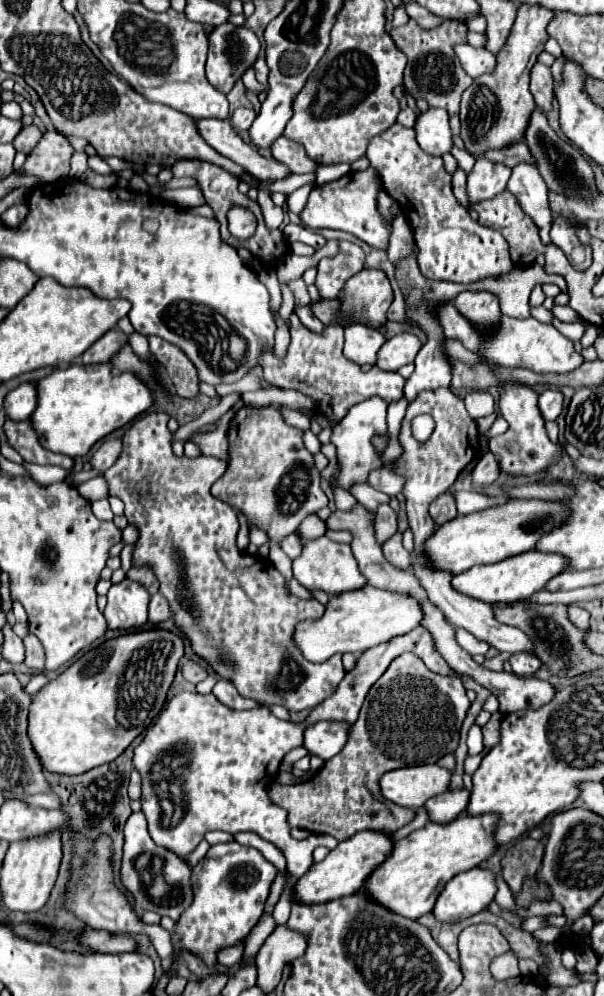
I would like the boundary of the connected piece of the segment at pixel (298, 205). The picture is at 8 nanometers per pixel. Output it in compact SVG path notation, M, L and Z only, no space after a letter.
M309 183L291 193L287 199L289 211L299 215L307 203L312 188L313 184Z

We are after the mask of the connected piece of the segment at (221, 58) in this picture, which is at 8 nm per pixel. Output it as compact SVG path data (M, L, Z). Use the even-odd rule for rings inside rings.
M225 22L225 24L217 26L217 28L211 32L209 42L211 42L211 44L209 44L209 58L207 58L207 64L205 64L207 80L209 80L209 84L211 84L213 88L217 88L219 92L229 94L231 88L235 86L235 82L241 78L241 74L243 74L249 66L253 66L253 62L255 62L255 58L257 58L257 54L259 54L259 48L261 48L259 38L257 38L251 30L247 30L247 28L243 28L243 26L233 26L233 24Z

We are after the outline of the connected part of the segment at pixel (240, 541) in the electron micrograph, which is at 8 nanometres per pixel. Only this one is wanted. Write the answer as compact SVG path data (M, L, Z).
M237 513L237 517L240 524L240 530L237 535L237 546L240 551L245 552L248 548L248 545L250 543L248 538L248 525L247 525L247 519L243 514Z

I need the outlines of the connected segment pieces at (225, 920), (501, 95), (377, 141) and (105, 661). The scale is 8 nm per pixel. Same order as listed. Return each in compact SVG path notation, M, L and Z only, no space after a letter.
M237 842L211 846L207 856L193 866L193 902L175 922L175 934L181 936L183 948L195 954L207 968L215 970L217 952L241 942L259 922L275 876L275 866L249 846Z
M519 6L517 20L505 46L497 52L497 64L491 74L475 78L469 90L461 98L461 140L471 156L483 156L487 150L501 150L515 142L525 140L531 114L535 110L533 96L529 92L529 72L541 54L547 34L547 22L553 12L543 6Z
M401 124L369 140L367 158L379 173L384 190L399 204L411 224L417 242L417 266L425 278L473 284L481 278L507 274L513 270L505 238L491 228L481 226L469 216L453 194L451 174L439 156L425 154L415 142L415 132Z
M145 630L123 634L103 642L73 662L63 674L45 684L29 708L29 740L43 770L51 774L85 774L97 766L113 762L143 730L159 716L167 690L175 678L177 662L183 656L183 638L167 630Z

